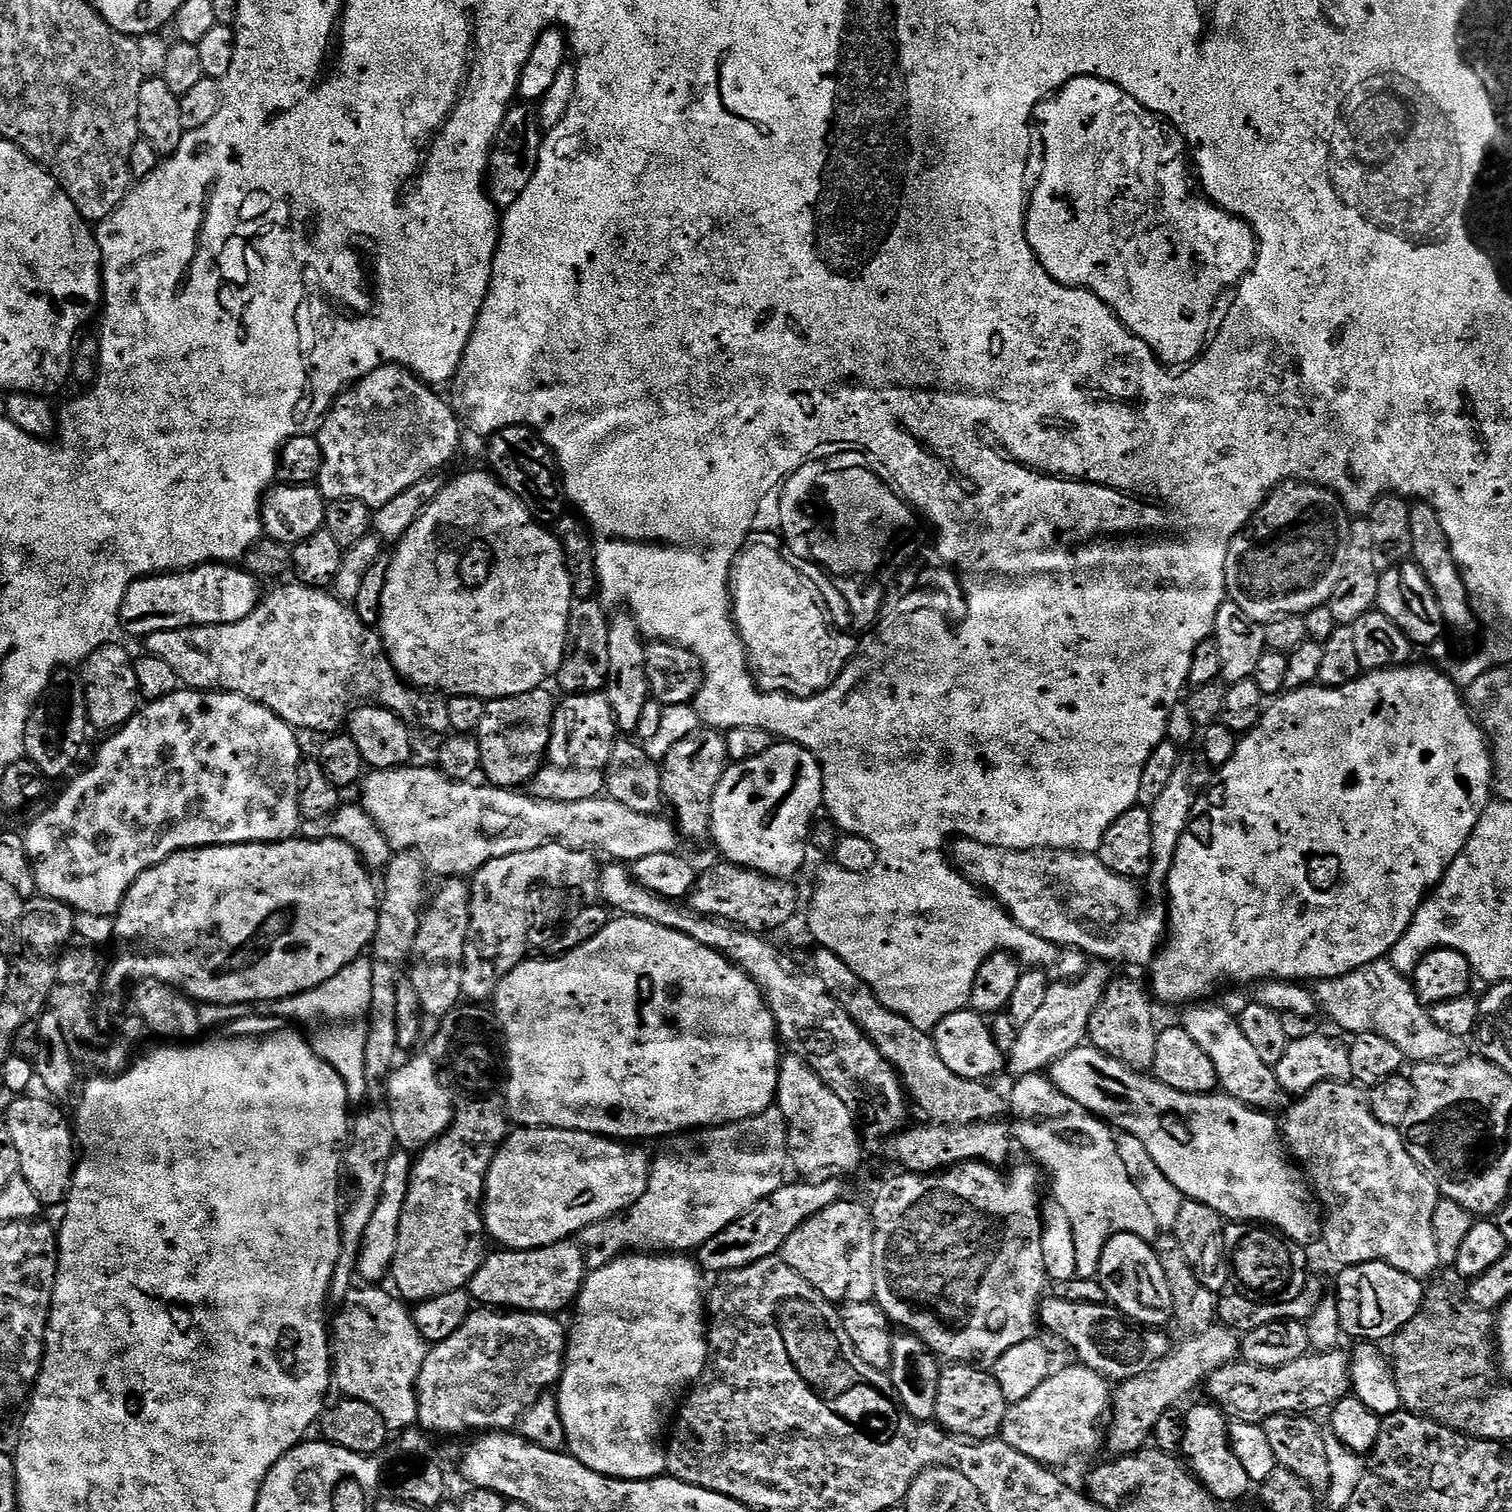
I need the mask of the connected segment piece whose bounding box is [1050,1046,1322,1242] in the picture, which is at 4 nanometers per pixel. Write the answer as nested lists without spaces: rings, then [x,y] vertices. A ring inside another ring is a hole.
[[[1085,1046],[1083,1048],[1075,1048],[1070,1054],[1064,1055],[1058,1062],[1052,1064],[1050,1076],[1065,1097],[1079,1103],[1085,1110],[1097,1116],[1099,1119],[1108,1122],[1113,1122],[1112,1120],[1124,1120],[1124,1126],[1122,1126],[1123,1131],[1130,1135],[1136,1135],[1145,1142],[1146,1147],[1149,1149],[1157,1164],[1157,1168],[1180,1189],[1187,1199],[1197,1200],[1206,1206],[1210,1206],[1214,1210],[1218,1210],[1220,1215],[1227,1218],[1229,1221],[1256,1220],[1252,1222],[1259,1222],[1261,1225],[1271,1226],[1273,1229],[1283,1232],[1289,1240],[1309,1242],[1308,1240],[1314,1239],[1315,1236],[1317,1239],[1317,1237],[1321,1235],[1322,1216],[1318,1211],[1317,1205],[1314,1203],[1313,1189],[1310,1187],[1305,1173],[1298,1167],[1297,1161],[1290,1155],[1285,1141],[1282,1139],[1281,1125],[1277,1123],[1277,1121],[1275,1124],[1275,1122],[1268,1117],[1271,1115],[1269,1115],[1267,1111],[1259,1108],[1251,1108],[1249,1104],[1244,1104],[1241,1100],[1235,1100],[1234,1097],[1227,1094],[1186,1094],[1185,1092],[1179,1092],[1171,1088],[1170,1085],[1157,1080],[1155,1075],[1148,1074],[1148,1076],[1143,1076],[1142,1073],[1135,1072],[1132,1068],[1135,1067],[1129,1066],[1125,1061],[1114,1059],[1113,1056],[1107,1055],[1105,1052],[1099,1051],[1094,1047]]]

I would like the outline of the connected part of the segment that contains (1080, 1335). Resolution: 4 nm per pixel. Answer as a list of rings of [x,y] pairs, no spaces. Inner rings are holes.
[[[1045,1299],[1038,1309],[1039,1321],[1052,1332],[1057,1332],[1074,1351],[1077,1352],[1079,1363],[1092,1368],[1101,1376],[1112,1382],[1123,1382],[1138,1374],[1146,1374],[1155,1364],[1167,1358],[1174,1348],[1168,1341],[1166,1331],[1155,1327],[1137,1326],[1129,1322],[1116,1307],[1103,1304],[1083,1304],[1080,1300],[1048,1300]]]

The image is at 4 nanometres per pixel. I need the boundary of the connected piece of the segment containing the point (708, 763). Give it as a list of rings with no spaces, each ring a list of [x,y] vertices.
[[[699,730],[681,735],[680,741],[662,760],[664,794],[667,803],[672,804],[671,815],[679,835],[688,840],[708,840],[712,831],[712,803],[718,782],[730,763],[728,742],[720,730]]]

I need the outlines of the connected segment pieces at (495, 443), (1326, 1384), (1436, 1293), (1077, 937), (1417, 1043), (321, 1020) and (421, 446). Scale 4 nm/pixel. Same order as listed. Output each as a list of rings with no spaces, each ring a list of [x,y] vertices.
[[[522,424],[510,426],[491,433],[489,440],[492,440],[488,444],[490,468],[503,483],[519,490],[529,501],[537,500],[552,512],[566,504],[566,476],[562,465],[552,447],[536,429],[525,428]]]
[[[1324,1352],[1321,1356],[1309,1354],[1290,1362],[1286,1366],[1278,1366],[1277,1368],[1250,1364],[1247,1360],[1240,1358],[1218,1370],[1214,1370],[1214,1374],[1210,1374],[1210,1378],[1206,1382],[1207,1388],[1207,1399],[1215,1402],[1225,1413],[1236,1418],[1263,1422],[1272,1416],[1285,1414],[1317,1414],[1316,1412],[1322,1411],[1323,1408],[1325,1410],[1331,1409],[1336,1403],[1349,1395],[1352,1388],[1350,1356],[1348,1352]]]
[[[1436,1284],[1425,1291],[1425,1300],[1418,1314],[1414,1316],[1392,1338],[1393,1373],[1399,1386],[1400,1400],[1407,1411],[1425,1415],[1448,1427],[1455,1427],[1458,1404],[1479,1401],[1489,1391],[1488,1379],[1492,1376],[1494,1364],[1494,1316],[1487,1308],[1474,1306],[1463,1291],[1448,1284]]]
[[[960,838],[951,845],[950,856],[957,869],[999,900],[1023,928],[1057,946],[1081,948],[1092,958],[1120,958],[1130,964],[1148,966],[1165,943],[1170,928],[1165,909],[1163,912],[1151,908],[1144,901],[1142,888],[1140,893],[1136,885],[1139,883],[1110,870],[1099,855],[1070,848],[1031,848],[1019,852]]]
[[[1387,959],[1376,960],[1338,980],[1327,981],[1323,988],[1328,995],[1328,1012],[1338,1027],[1345,1028],[1351,1034],[1375,1029],[1393,1040],[1409,1061],[1435,1061],[1436,1051],[1450,1043],[1447,1031],[1431,1032],[1432,1016],[1428,1013],[1431,1011],[1416,995],[1413,981]]]
[[[361,958],[346,966],[346,970],[338,970],[338,974],[330,978],[330,982],[322,982],[322,986],[314,990],[306,990],[302,994],[279,1001],[278,1004],[281,1012],[279,1015],[285,1021],[295,1022],[306,1030],[316,1053],[330,1066],[334,1066],[334,1070],[338,1070],[338,1074],[346,1082],[348,1098],[352,1102],[364,1100],[368,1096],[368,1015],[372,1009],[375,981],[373,961]]]
[[[384,364],[342,392],[318,432],[324,455],[318,487],[327,499],[358,498],[375,510],[390,498],[398,498],[402,490],[410,490],[410,486],[444,470],[440,468],[446,467],[460,448],[460,420],[436,392],[439,391],[427,380],[421,380],[402,364]]]

